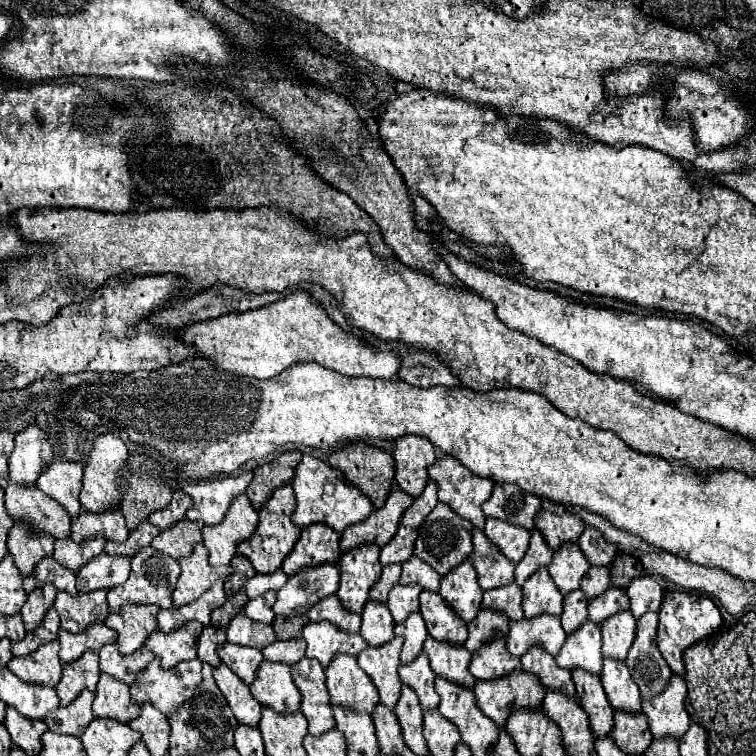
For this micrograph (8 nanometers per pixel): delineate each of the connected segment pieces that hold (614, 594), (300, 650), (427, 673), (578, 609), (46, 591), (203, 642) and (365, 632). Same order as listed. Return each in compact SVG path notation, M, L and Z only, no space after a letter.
M609 587L603 595L589 601L589 619L593 623L601 625L607 617L611 617L619 611L627 611L627 609L629 609L629 599L627 599L625 589Z
M289 639L289 641L275 641L271 647L263 649L263 657L271 663L285 663L295 665L305 657L305 643L303 639Z
M419 655L419 659L415 659L415 663L409 663L407 667L399 667L399 677L401 683L409 685L417 697L419 697L419 705L423 709L437 709L439 705L439 695L435 693L435 673L431 671L429 663L427 663L427 655Z
M581 589L571 591L571 595L565 597L561 625L563 625L565 633L571 633L571 631L579 629L585 621L587 621L587 597L583 595Z
M51 585L35 589L27 595L27 601L21 609L21 619L25 623L25 631L33 631L43 621L45 613L53 607L55 595L57 595L57 591Z
M205 627L203 629L203 633L201 633L201 637L199 637L199 659L203 661L203 663L209 663L213 669L215 667L219 667L221 665L221 659L219 659L219 655L217 655L217 649L223 645L227 641L227 635L225 635L225 631L219 631L219 629L215 629L215 627Z
M369 601L363 609L363 623L361 623L361 635L367 641L369 647L385 645L395 637L393 633L393 617L385 603Z

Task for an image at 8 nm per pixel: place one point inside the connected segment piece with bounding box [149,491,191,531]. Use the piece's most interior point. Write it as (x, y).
(174, 512)

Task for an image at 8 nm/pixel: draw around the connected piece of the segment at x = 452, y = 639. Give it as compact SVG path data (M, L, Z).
M423 591L419 595L421 601L421 617L427 625L429 635L435 641L451 643L451 645L463 645L467 639L467 625L457 619L453 609L437 595Z

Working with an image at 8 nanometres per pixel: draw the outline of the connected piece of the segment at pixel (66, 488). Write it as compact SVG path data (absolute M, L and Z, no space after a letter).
M55 459L47 471L37 481L37 487L61 503L69 517L77 517L81 513L79 505L79 491L81 491L81 479L83 479L83 467L73 461L59 461Z

